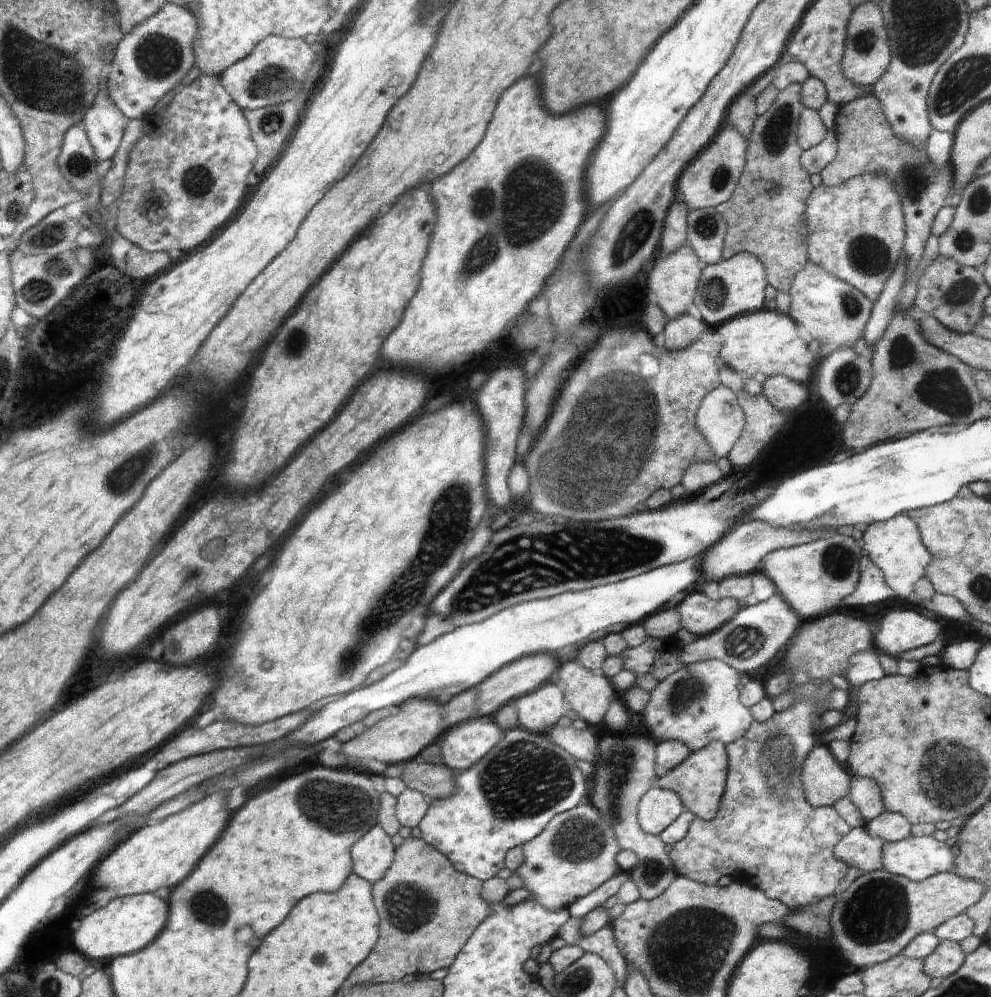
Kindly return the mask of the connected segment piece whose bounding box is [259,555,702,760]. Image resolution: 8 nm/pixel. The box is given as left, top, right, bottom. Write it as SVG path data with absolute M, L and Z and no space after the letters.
M702 555L654 568L653 571L630 577L616 583L602 584L585 591L570 591L562 596L546 598L546 600L529 600L505 608L488 619L474 624L455 627L452 632L442 634L418 648L408 662L373 684L357 688L356 691L343 695L337 701L323 706L313 712L312 716L296 730L280 740L268 743L259 760L268 760L278 752L288 748L316 748L320 744L354 722L360 722L374 711L386 707L398 708L402 703L414 698L438 700L445 705L453 696L470 688L475 688L484 679L488 679L496 671L500 671L508 663L520 660L525 656L553 654L564 646L572 646L580 640L586 640L598 630L626 622L624 627L636 624L648 618L648 614L656 613L656 606L662 608L666 602L682 590L688 590L698 582L698 562Z

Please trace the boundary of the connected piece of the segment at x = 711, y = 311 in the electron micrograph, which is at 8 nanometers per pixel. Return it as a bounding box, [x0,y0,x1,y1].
[693,252,768,326]

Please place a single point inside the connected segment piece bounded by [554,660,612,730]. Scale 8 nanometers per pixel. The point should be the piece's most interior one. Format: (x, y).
(588, 693)

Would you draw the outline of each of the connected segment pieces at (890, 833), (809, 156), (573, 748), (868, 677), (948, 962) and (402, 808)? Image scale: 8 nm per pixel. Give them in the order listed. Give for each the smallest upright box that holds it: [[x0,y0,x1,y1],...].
[[866,810,912,843],[800,130,837,193],[547,726,598,764],[844,650,886,688],[923,940,964,981],[396,789,430,828]]

